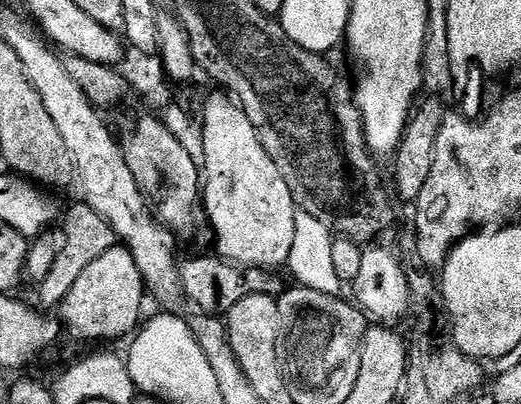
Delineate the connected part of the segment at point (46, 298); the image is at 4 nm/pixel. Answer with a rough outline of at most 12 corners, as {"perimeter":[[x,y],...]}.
{"perimeter":[[89,204],[64,209],[61,249],[35,288],[60,309],[83,270],[118,243]]}

